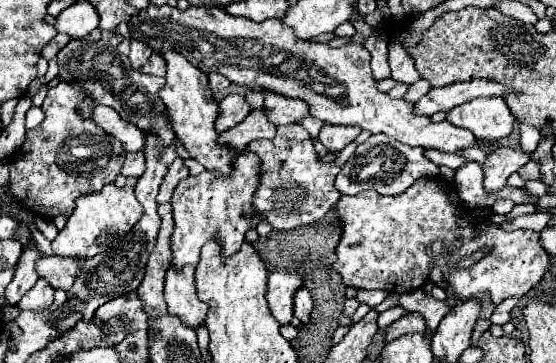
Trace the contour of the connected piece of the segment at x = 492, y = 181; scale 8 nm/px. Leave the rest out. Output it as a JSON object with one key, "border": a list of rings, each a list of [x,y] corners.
{"border":[[[502,146],[496,148],[492,154],[488,154],[482,166],[486,192],[498,192],[500,188],[504,188],[508,176],[512,172],[518,172],[528,160],[530,160],[530,152],[524,152],[522,148],[514,148],[514,146]]]}

